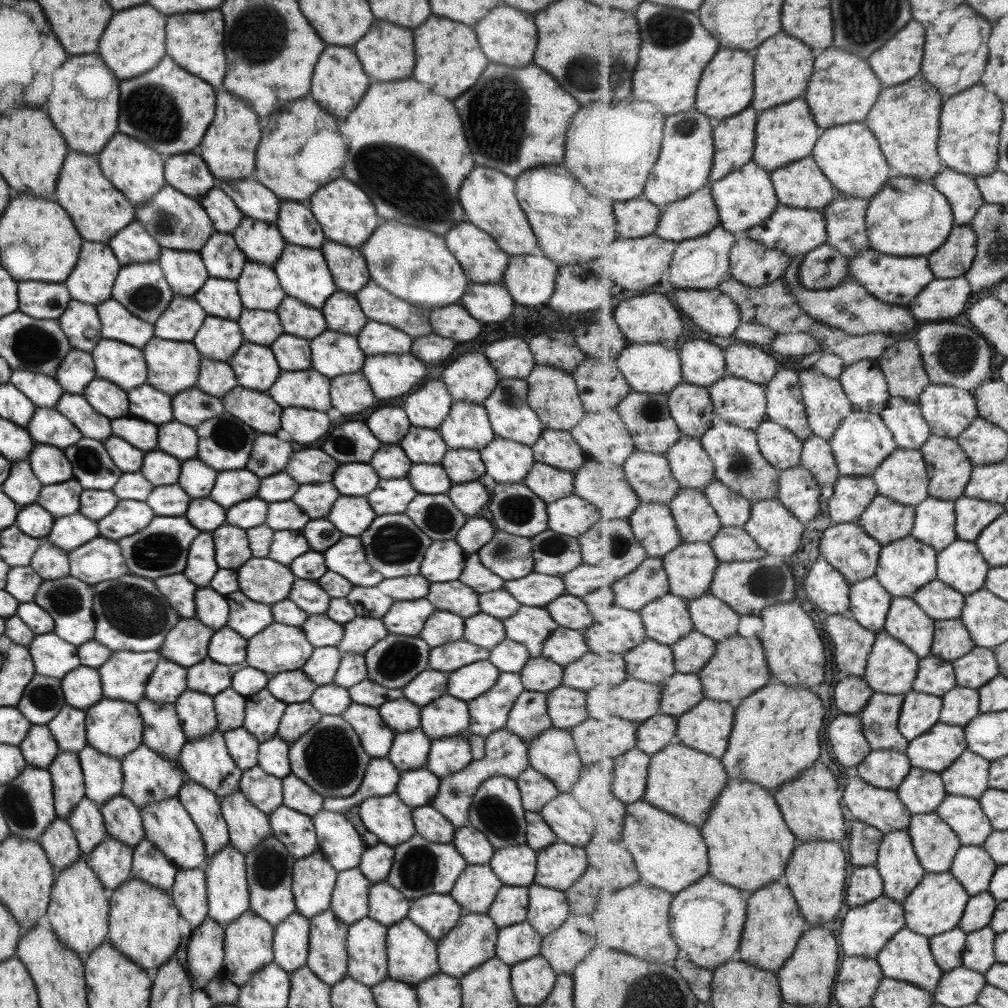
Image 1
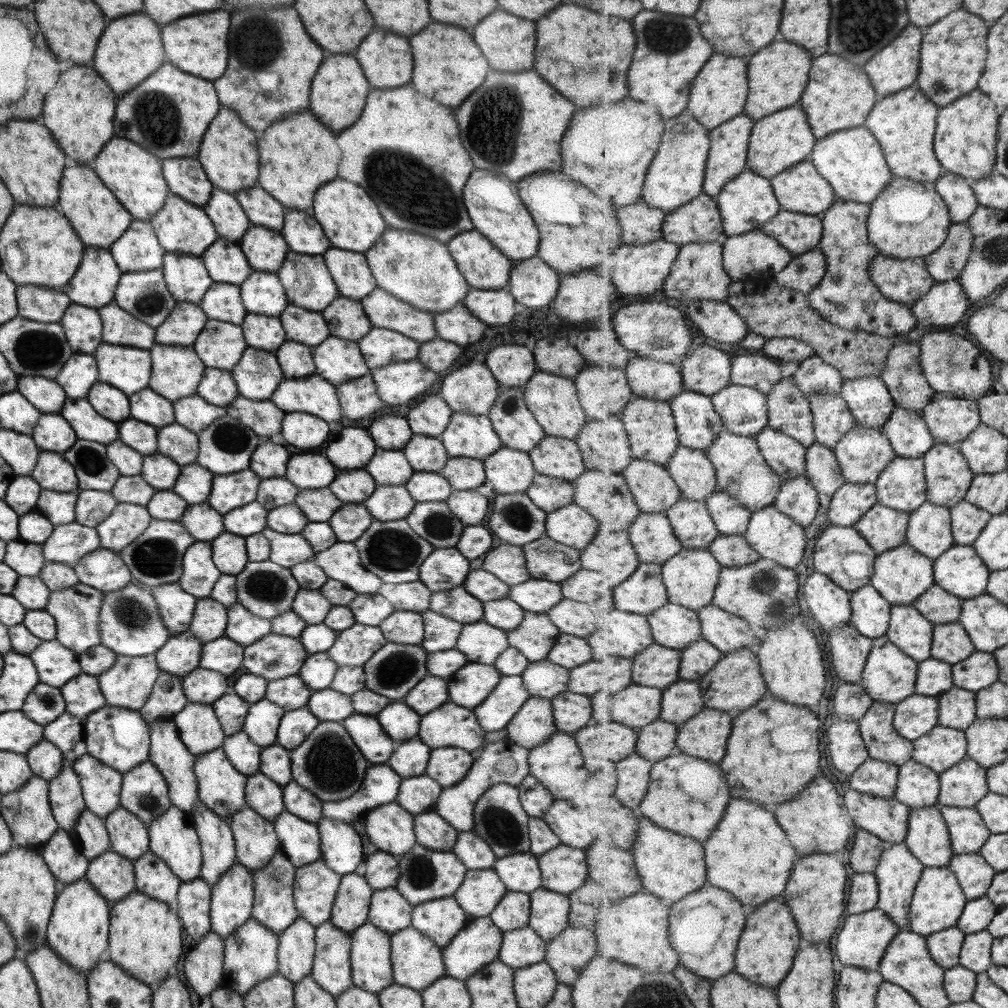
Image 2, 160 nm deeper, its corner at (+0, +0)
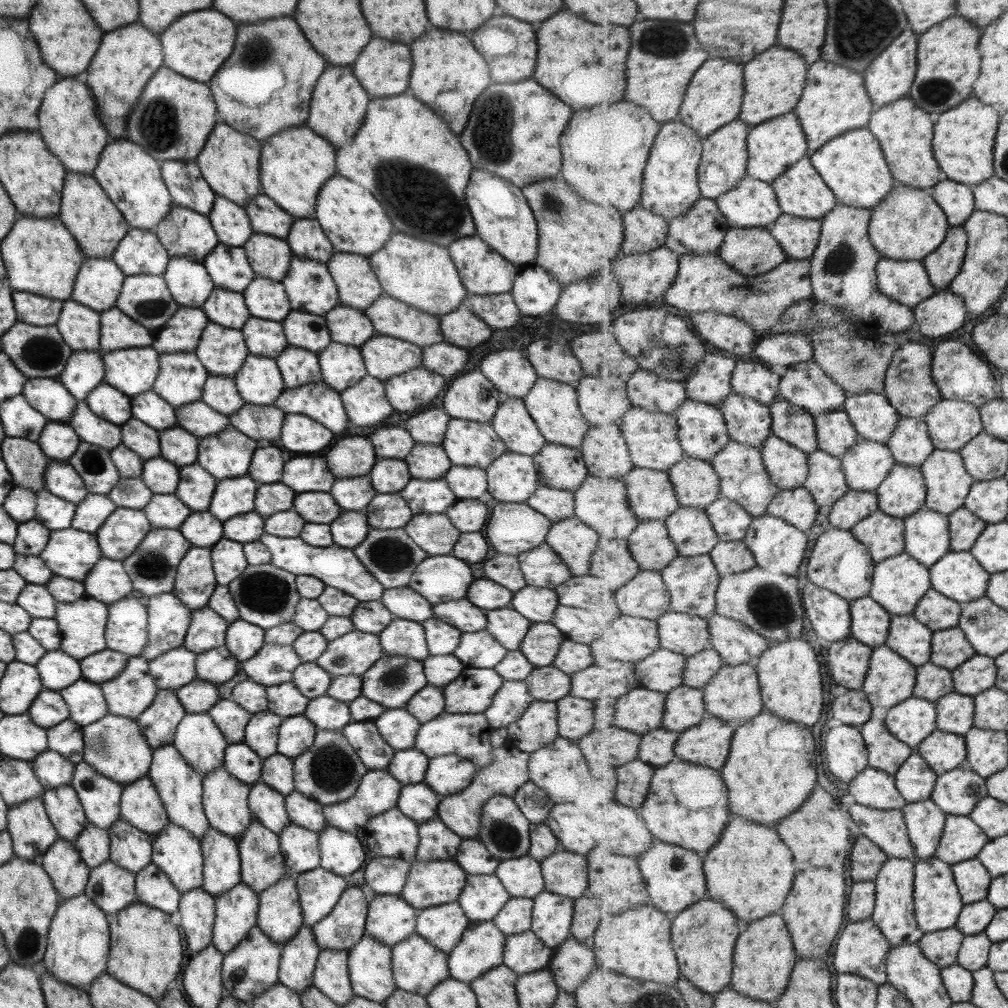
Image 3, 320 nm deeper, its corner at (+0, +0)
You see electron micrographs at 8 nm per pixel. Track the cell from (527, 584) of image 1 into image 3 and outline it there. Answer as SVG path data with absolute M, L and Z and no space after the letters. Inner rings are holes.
M525 586L512 593L509 608L533 623L550 622L557 606L558 598L554 590Z

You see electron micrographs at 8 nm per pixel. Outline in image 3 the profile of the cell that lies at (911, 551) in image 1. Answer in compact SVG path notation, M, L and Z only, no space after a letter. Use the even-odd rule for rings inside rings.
M909 553L883 560L876 563L874 583L870 597L878 601L892 616L914 615L919 602L932 588L931 570L927 564L921 564Z

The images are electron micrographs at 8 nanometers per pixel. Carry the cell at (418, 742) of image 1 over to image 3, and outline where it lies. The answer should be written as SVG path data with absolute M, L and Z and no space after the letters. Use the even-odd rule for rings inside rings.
M416 748L394 751L385 770L400 784L417 784L424 780L428 758Z

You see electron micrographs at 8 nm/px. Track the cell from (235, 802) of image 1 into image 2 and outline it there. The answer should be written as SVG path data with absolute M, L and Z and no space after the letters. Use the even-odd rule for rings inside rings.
M246 805L233 814L229 826L234 838L236 862L250 873L269 864L279 850L273 825Z

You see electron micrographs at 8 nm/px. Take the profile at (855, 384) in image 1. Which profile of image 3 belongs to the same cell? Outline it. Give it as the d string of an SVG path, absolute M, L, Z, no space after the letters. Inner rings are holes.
M865 391L848 396L843 410L865 440L887 444L902 418L885 393Z

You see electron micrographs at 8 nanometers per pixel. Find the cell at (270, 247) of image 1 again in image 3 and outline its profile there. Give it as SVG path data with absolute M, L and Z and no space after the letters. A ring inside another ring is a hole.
M252 233L241 247L255 276L279 283L285 278L293 254L284 240Z

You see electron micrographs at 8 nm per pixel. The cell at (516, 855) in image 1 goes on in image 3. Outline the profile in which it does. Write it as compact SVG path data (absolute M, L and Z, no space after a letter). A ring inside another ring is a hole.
M529 854L498 861L494 875L511 898L532 899L544 890L540 861Z

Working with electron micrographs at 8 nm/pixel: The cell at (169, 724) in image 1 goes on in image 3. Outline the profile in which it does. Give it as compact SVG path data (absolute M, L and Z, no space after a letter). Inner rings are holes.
M165 744L152 751L147 775L159 795L168 822L190 832L193 838L203 840L209 827L202 807L203 776L191 770L170 744Z

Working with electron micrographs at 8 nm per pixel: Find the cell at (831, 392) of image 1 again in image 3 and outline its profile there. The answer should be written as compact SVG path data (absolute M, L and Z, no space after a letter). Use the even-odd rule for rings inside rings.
M845 410L818 416L816 424L818 426L819 448L833 456L842 458L858 442L860 434Z

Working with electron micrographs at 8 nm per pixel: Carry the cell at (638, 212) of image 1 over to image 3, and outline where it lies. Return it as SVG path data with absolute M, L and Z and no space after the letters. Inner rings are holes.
M640 206L625 214L626 240L622 244L624 255L651 252L666 246L670 223L667 218Z

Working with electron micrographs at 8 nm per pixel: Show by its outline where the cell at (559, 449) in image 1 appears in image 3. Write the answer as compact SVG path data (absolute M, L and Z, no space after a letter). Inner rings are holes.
M545 443L532 456L534 469L538 472L539 486L573 492L588 475L580 449L560 444Z

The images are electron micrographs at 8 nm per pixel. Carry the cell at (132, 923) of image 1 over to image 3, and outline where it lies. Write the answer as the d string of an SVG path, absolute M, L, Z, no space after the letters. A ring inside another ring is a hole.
M133 902L117 914L106 915L109 942L108 959L104 972L121 984L157 1001L170 986L179 972L181 960L181 936L178 927L169 922L169 915Z

